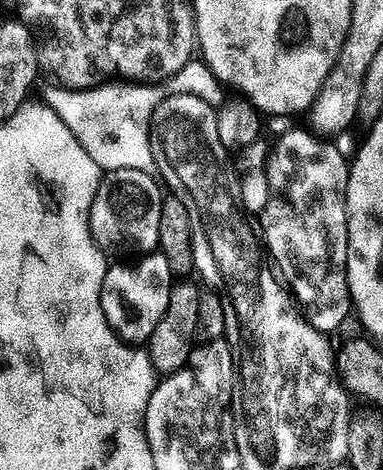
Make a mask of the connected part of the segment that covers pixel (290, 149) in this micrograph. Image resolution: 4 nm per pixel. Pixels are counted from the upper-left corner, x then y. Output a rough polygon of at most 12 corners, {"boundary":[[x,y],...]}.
{"boundary":[[275,136],[258,231],[305,322],[344,319],[349,160]]}

